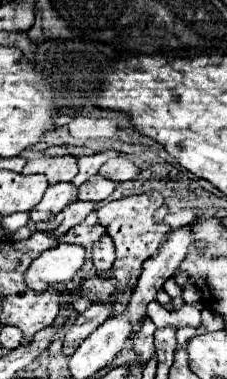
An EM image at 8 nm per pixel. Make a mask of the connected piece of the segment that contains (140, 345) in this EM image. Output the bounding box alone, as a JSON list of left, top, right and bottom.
[127,317,155,363]

